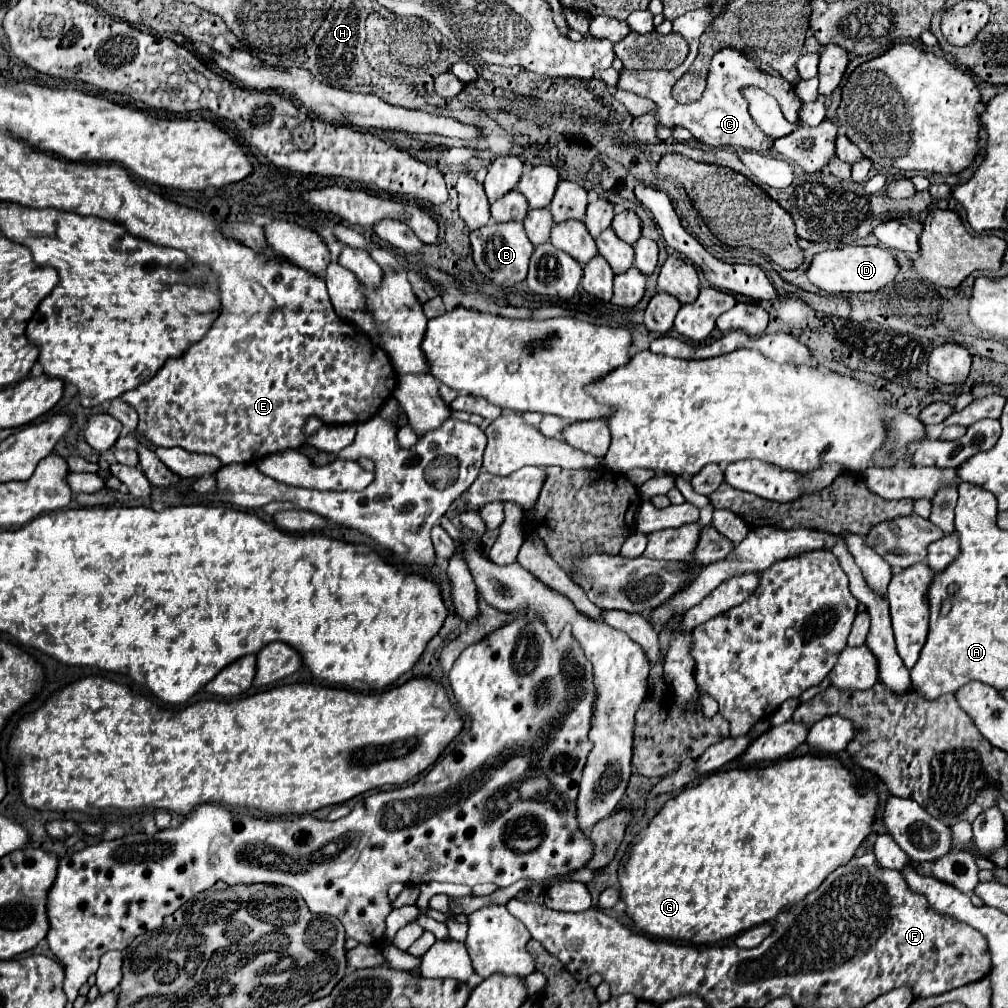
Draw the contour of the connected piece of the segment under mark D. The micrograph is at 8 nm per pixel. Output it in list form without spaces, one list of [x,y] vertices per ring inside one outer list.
[[[846,245],[842,249],[818,253],[806,275],[816,287],[826,293],[874,293],[894,281],[898,275],[898,261],[892,251],[884,247]]]

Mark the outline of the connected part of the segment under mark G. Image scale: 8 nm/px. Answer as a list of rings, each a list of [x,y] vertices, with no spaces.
[[[808,753],[796,759],[780,759],[768,765],[754,765],[752,769],[742,767],[742,769],[712,773],[700,785],[688,787],[678,797],[670,799],[664,805],[664,809],[650,821],[650,825],[636,835],[630,859],[626,861],[620,875],[622,901],[628,905],[626,913],[632,917],[632,921],[642,933],[656,939],[680,941],[680,943],[692,943],[692,945],[712,945],[712,943],[730,939],[750,927],[772,921],[784,907],[796,901],[802,901],[808,893],[816,891],[822,885],[822,881],[828,877],[828,873],[846,865],[854,857],[862,841],[872,833],[876,811],[878,811],[878,793],[874,791],[874,787],[866,787],[866,795],[860,793],[854,773],[848,771],[838,759],[832,759],[832,757],[818,757]]]

